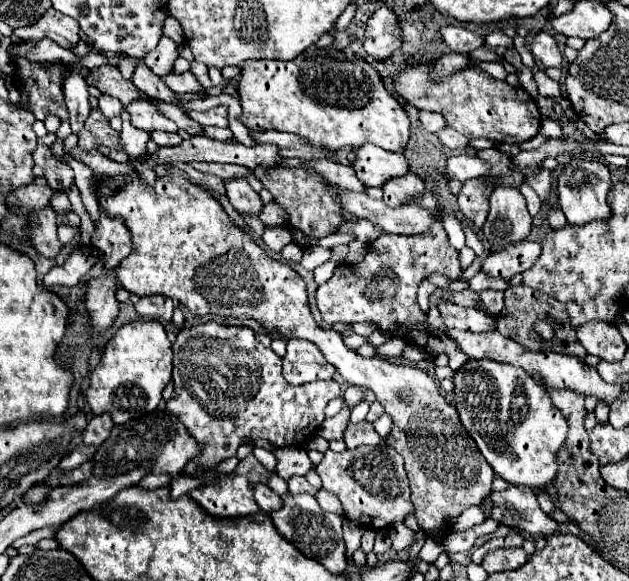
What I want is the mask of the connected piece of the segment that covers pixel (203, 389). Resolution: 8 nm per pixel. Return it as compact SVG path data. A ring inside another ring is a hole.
M208 321L208 323L198 325L198 327L184 327L184 329L178 331L178 337L176 337L174 345L172 345L172 351L174 351L174 373L172 373L172 381L174 381L176 391L174 391L174 397L166 403L166 407L168 407L170 413L174 413L174 415L180 417L180 421L188 427L190 435L198 441L200 449L202 449L202 455L186 465L186 469L184 469L186 473L194 473L196 467L216 467L220 461L224 461L224 459L228 459L228 457L234 457L234 455L236 455L236 449L242 445L242 441L244 441L246 437L250 437L250 439L266 439L266 441L270 441L272 445L280 445L280 447L306 443L306 439L308 439L310 435L316 435L316 433L318 433L318 429L320 429L320 425L322 425L322 421L324 421L324 409L326 409L328 401L334 399L334 397L340 397L340 393L342 393L338 381L334 381L334 379L316 381L316 383L302 385L302 387L292 387L292 385L288 385L288 383L284 381L284 377L282 377L282 363L280 363L280 357L278 357L272 349L264 347L264 345L254 337L254 331L248 329L248 327L218 325L216 321Z

